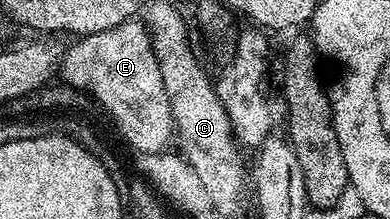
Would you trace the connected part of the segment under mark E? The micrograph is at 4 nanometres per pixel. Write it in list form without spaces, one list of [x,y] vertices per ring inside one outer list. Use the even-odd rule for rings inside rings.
[[[130,21],[115,25],[103,33],[82,35],[76,40],[73,48],[61,56],[59,75],[68,86],[80,93],[90,91],[105,106],[105,111],[114,119],[117,128],[124,128],[125,135],[136,143],[137,147],[153,151],[154,148],[166,150],[175,135],[173,114],[167,101],[167,89],[163,89],[163,73],[159,73],[159,61],[155,57],[153,41],[149,38],[149,29],[141,21]]]

